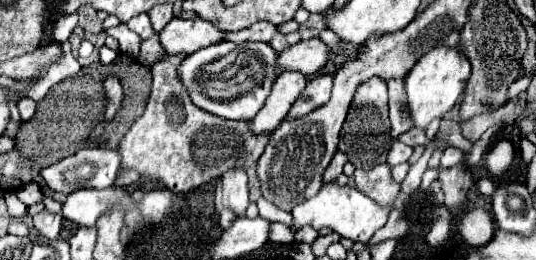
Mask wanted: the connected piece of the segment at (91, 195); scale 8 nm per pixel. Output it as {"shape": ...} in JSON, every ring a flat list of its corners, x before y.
{"shape":[[78,189,74,193,68,193,62,203,62,215,78,225,94,227,98,217,112,205,112,203,124,203,126,209,132,209,130,193,124,193,122,189]]}

